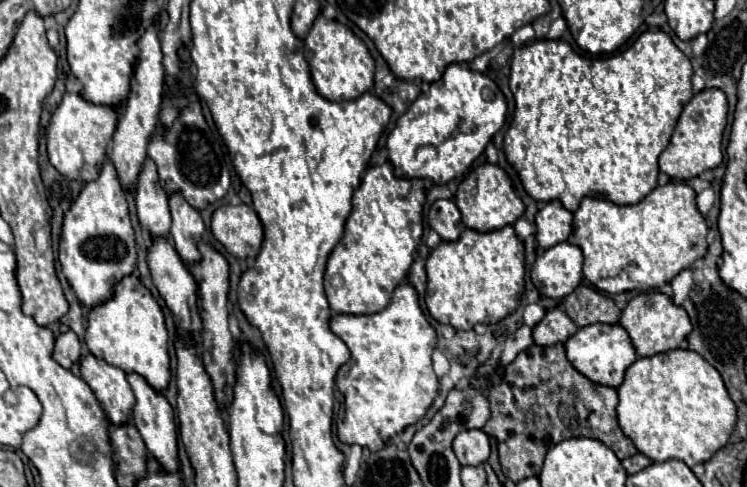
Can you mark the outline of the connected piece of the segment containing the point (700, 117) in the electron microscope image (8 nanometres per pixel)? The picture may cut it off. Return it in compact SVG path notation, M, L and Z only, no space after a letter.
M705 88L685 104L669 146L659 156L659 170L671 180L691 180L705 170L713 170L721 164L721 138L727 124L727 98L719 88Z

